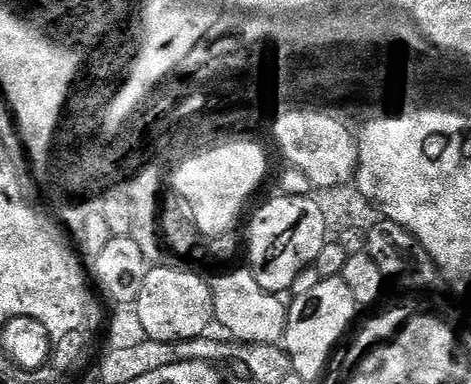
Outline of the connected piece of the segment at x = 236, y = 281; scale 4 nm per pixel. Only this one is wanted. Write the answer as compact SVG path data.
M252 270L233 271L212 280L213 313L218 324L222 323L238 343L280 344L285 338L285 326L289 321L287 303L280 294L263 289L255 281Z

